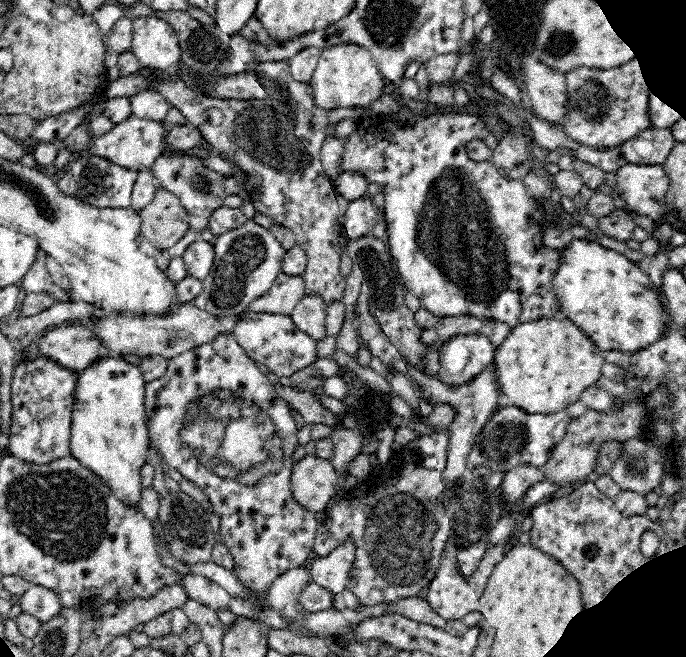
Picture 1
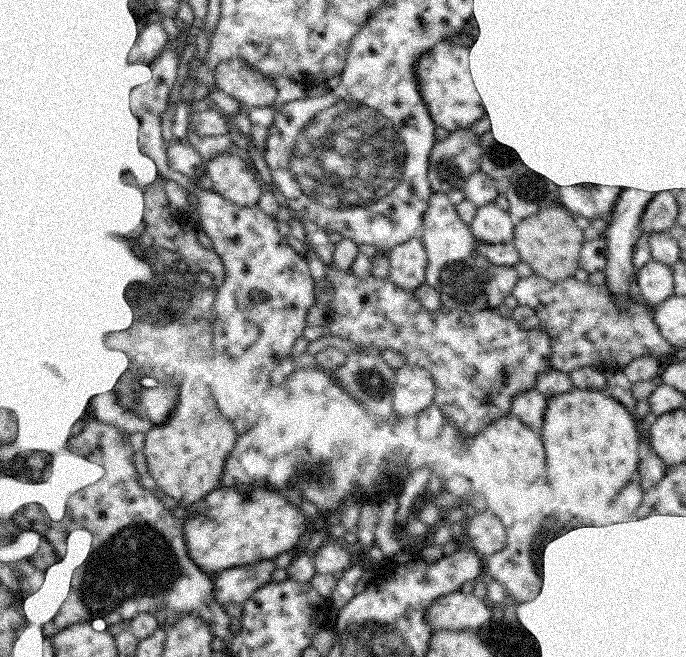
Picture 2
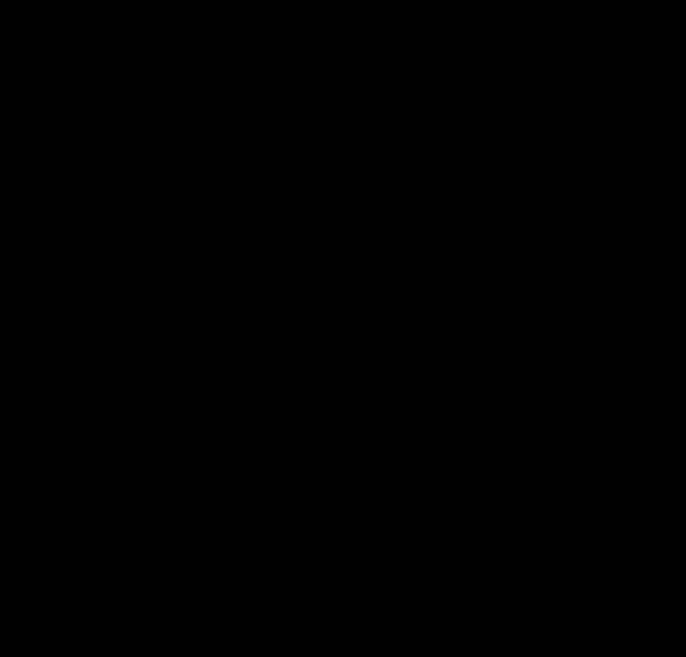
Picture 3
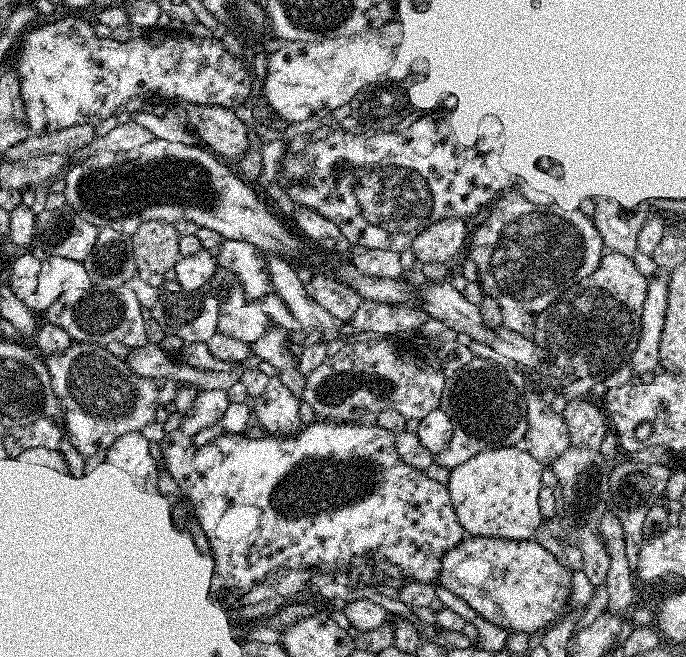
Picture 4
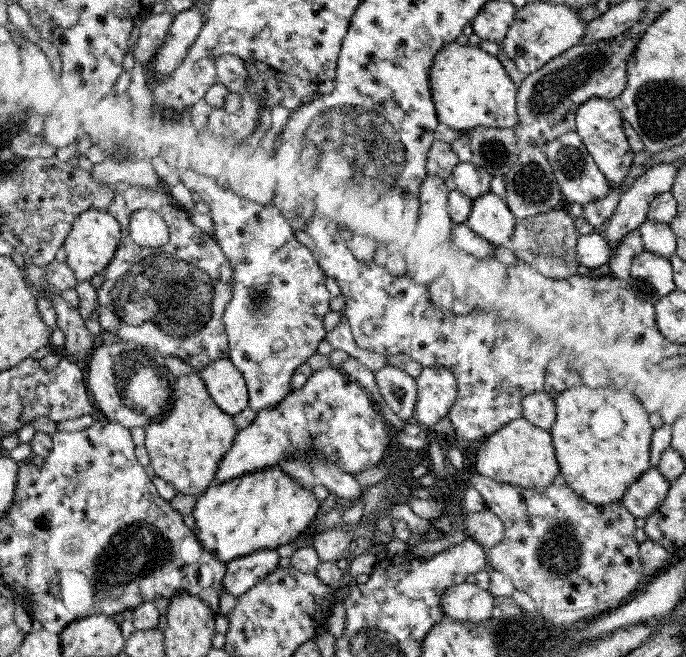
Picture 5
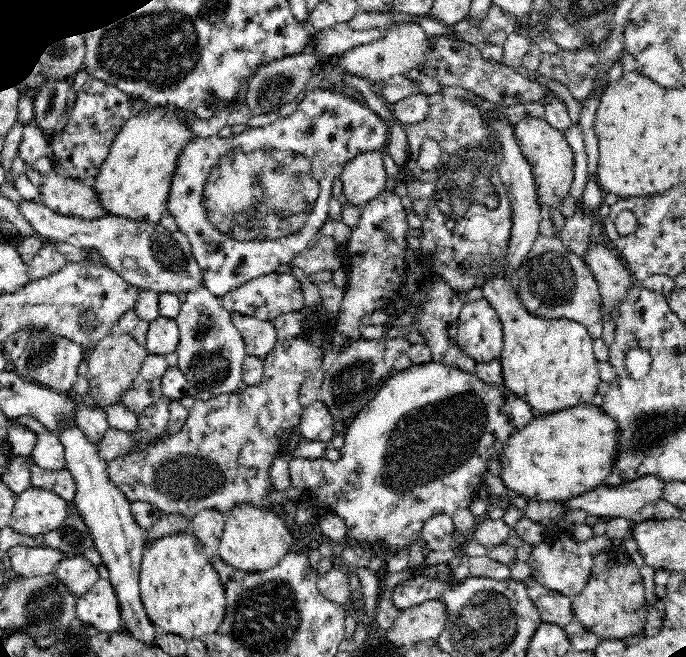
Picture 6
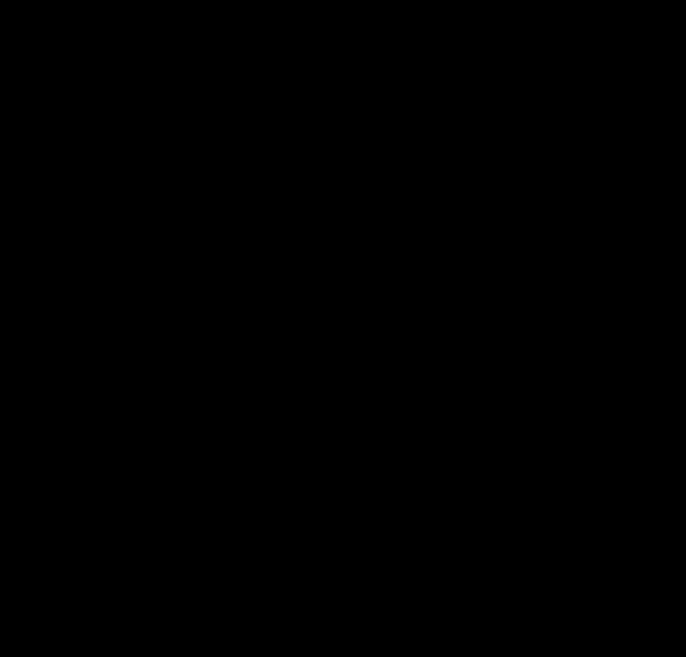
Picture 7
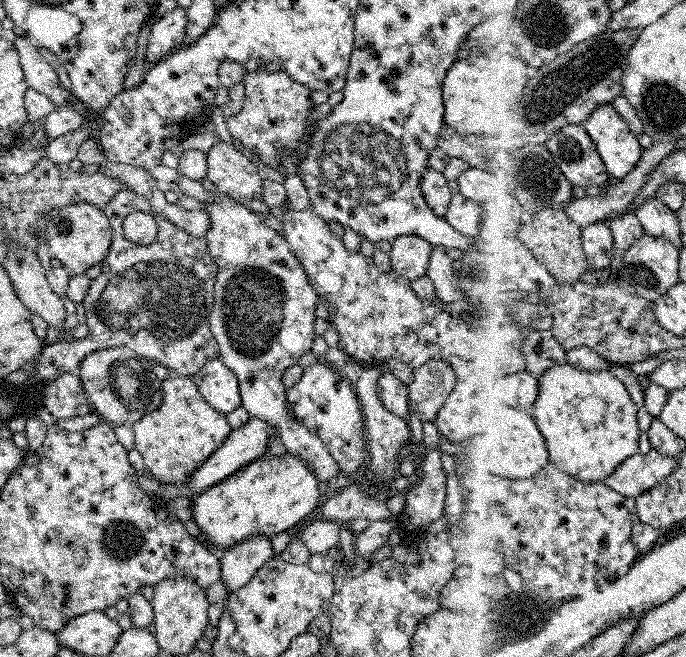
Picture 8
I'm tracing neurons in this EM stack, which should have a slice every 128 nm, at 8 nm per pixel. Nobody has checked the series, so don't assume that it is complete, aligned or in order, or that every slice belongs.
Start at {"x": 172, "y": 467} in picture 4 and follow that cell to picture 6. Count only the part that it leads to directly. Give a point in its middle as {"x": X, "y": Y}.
{"x": 420, "y": 449}

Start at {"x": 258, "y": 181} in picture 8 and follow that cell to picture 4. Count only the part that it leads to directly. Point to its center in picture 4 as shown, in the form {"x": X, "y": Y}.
{"x": 436, "y": 244}

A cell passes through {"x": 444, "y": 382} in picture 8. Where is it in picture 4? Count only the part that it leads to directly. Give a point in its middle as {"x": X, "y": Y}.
{"x": 275, "y": 409}

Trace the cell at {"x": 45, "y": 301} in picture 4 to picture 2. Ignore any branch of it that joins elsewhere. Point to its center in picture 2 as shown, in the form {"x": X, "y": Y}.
{"x": 660, "y": 216}

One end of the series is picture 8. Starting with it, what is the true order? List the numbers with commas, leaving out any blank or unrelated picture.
8, 5, 2, 6, 1, 4

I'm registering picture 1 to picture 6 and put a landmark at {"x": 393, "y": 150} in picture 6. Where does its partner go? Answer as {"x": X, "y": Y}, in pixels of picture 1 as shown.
{"x": 321, "y": 529}

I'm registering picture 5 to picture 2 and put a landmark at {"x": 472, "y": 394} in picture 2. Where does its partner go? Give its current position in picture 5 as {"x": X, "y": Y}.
{"x": 489, "y": 402}

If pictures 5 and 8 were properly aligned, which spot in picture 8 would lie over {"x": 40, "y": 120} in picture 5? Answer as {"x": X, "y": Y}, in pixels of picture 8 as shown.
{"x": 30, "y": 127}

